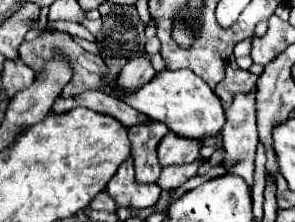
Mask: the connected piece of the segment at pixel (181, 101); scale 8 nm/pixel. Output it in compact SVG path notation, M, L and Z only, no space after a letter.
M169 70L167 74L159 72L151 82L147 82L141 90L137 90L133 96L127 96L125 102L139 110L141 114L163 122L173 134L179 134L183 138L191 140L207 140L213 136L219 136L225 122L225 110L221 100L213 94L213 90L191 70Z

